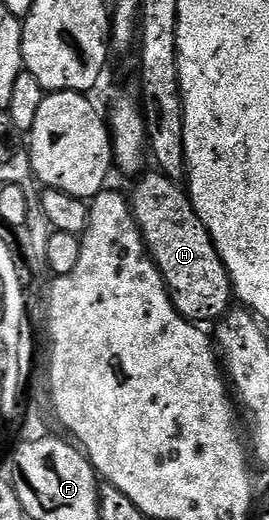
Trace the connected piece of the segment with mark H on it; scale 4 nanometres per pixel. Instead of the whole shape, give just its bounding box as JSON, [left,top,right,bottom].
[129,173,232,325]

